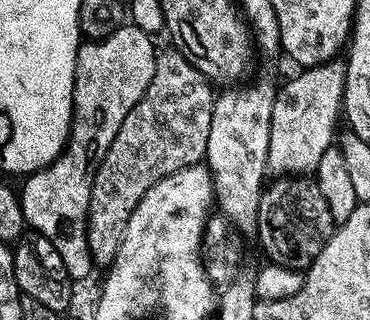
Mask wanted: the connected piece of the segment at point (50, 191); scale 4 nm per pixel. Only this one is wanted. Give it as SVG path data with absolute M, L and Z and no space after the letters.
M123 25L104 39L81 42L76 54L76 76L74 77L74 93L72 94L72 127L68 131L68 144L64 151L48 167L36 171L23 180L24 188L19 188L20 208L24 214L24 222L37 235L44 235L50 245L58 251L62 265L66 265L69 275L79 277L88 271L90 256L86 242L86 220L90 205L90 189L94 177L98 173L98 165L102 157L106 157L106 149L110 149L110 141L118 137L118 129L122 129L122 121L126 121L126 113L146 93L150 81L154 77L158 47L155 47L153 36L133 25Z

